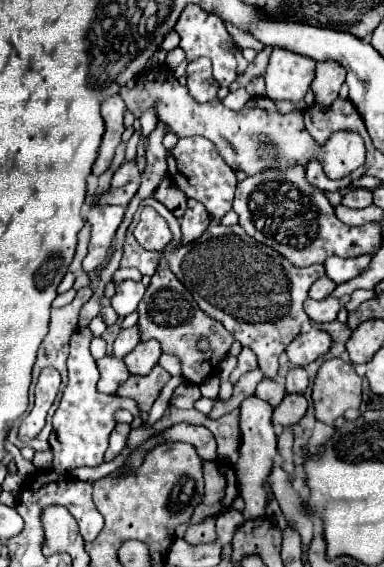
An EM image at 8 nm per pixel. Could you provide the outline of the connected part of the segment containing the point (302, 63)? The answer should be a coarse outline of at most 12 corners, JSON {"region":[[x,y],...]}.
{"region":[[273,48],[263,78],[269,98],[299,102],[315,60]]}

